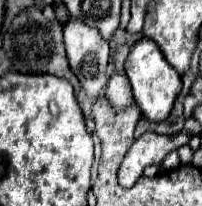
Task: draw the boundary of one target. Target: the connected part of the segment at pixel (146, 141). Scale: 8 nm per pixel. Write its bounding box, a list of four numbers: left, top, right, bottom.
[118,132,182,188]

